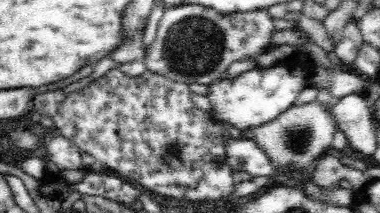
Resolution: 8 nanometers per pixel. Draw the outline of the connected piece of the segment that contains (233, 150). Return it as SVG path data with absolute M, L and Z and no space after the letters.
M234 139L226 147L226 163L232 171L242 169L252 177L274 177L276 173L264 151L248 139Z

